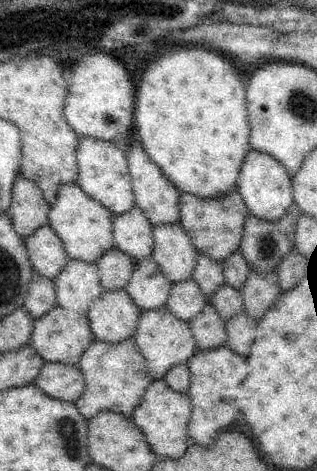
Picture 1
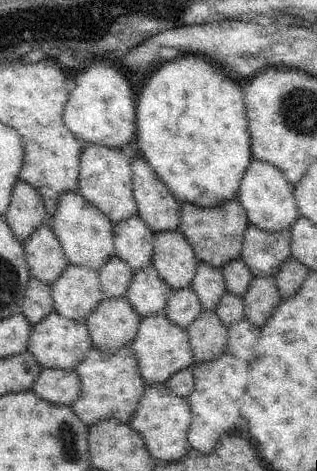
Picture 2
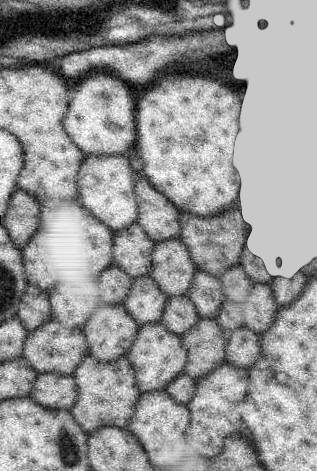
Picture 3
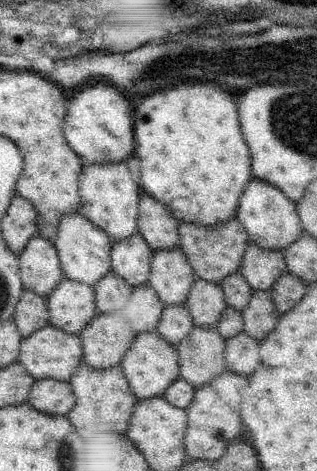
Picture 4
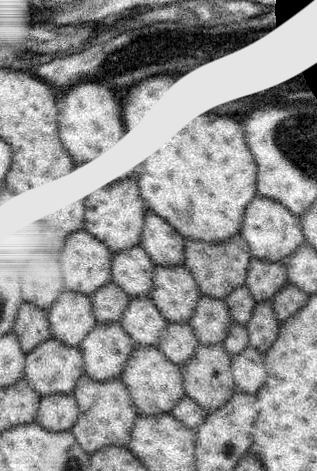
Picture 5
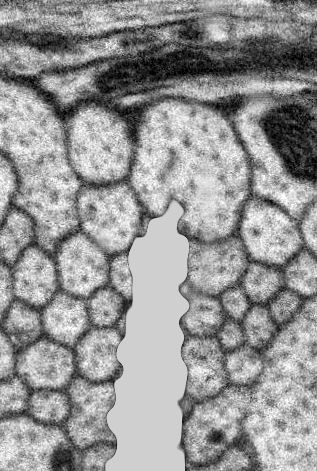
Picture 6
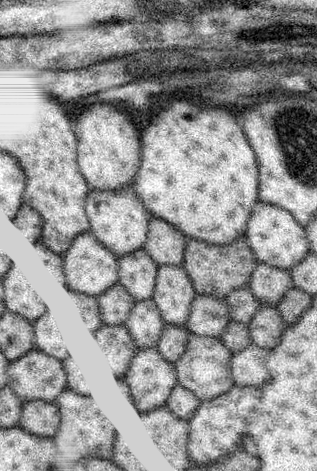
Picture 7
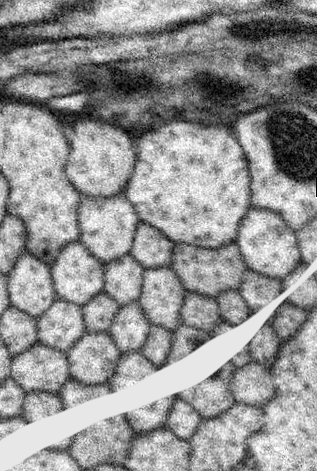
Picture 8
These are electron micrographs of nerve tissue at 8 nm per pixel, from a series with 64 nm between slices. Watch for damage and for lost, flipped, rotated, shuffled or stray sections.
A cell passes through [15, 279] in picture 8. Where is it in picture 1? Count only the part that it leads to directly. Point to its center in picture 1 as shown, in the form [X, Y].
[48, 254]

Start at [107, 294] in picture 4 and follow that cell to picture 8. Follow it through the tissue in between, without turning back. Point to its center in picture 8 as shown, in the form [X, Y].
[99, 312]

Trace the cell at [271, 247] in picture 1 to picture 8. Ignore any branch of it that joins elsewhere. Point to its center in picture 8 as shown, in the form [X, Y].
[260, 292]

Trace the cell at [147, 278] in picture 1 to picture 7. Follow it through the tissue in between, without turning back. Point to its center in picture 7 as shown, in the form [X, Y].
[146, 323]

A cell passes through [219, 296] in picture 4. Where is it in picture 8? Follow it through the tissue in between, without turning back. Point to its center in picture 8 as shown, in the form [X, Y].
[200, 311]

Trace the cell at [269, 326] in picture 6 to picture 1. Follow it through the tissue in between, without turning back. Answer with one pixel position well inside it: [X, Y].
[260, 291]

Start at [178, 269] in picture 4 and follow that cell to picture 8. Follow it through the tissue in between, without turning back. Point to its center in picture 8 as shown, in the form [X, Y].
[160, 292]

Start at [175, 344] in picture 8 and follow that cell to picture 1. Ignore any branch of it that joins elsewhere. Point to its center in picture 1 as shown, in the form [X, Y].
[209, 327]

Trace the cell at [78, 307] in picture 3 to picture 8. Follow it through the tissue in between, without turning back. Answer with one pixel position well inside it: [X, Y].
[62, 325]

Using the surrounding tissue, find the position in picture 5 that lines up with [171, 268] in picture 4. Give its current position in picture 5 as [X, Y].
[177, 277]

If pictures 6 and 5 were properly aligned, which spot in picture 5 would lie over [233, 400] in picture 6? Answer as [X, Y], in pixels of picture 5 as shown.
[243, 414]

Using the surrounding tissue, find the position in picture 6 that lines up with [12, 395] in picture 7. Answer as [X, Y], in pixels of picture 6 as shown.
[20, 389]

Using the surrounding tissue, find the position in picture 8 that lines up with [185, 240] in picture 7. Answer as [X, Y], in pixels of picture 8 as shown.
[174, 239]

